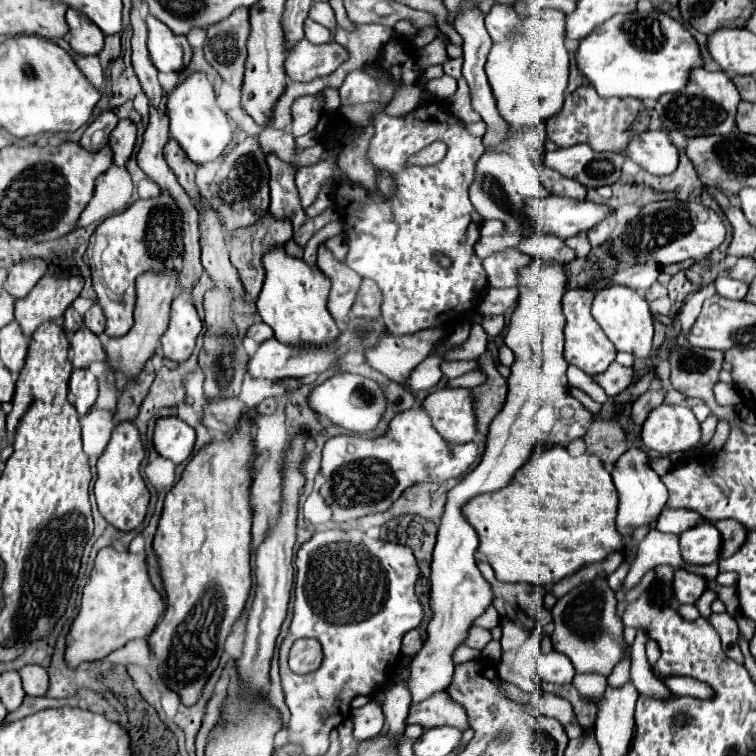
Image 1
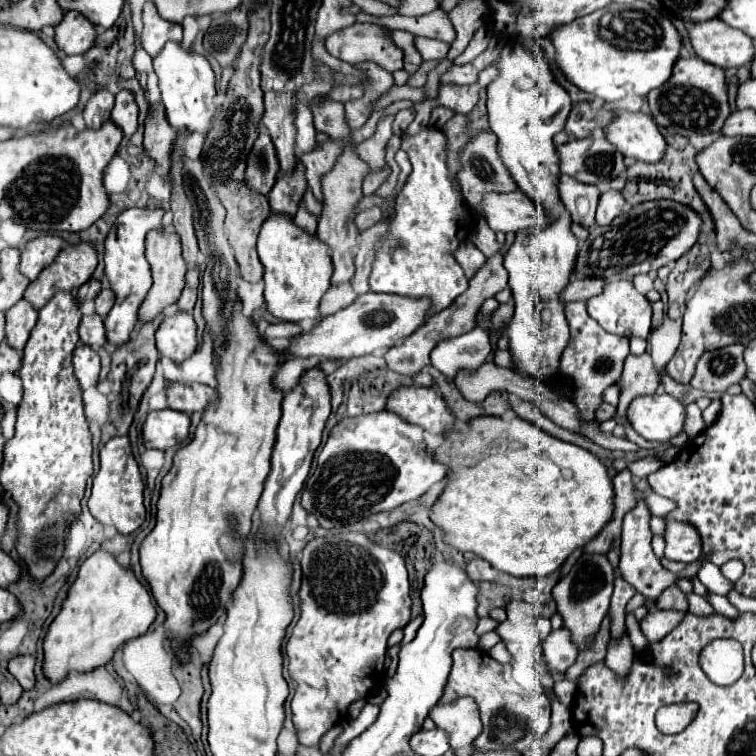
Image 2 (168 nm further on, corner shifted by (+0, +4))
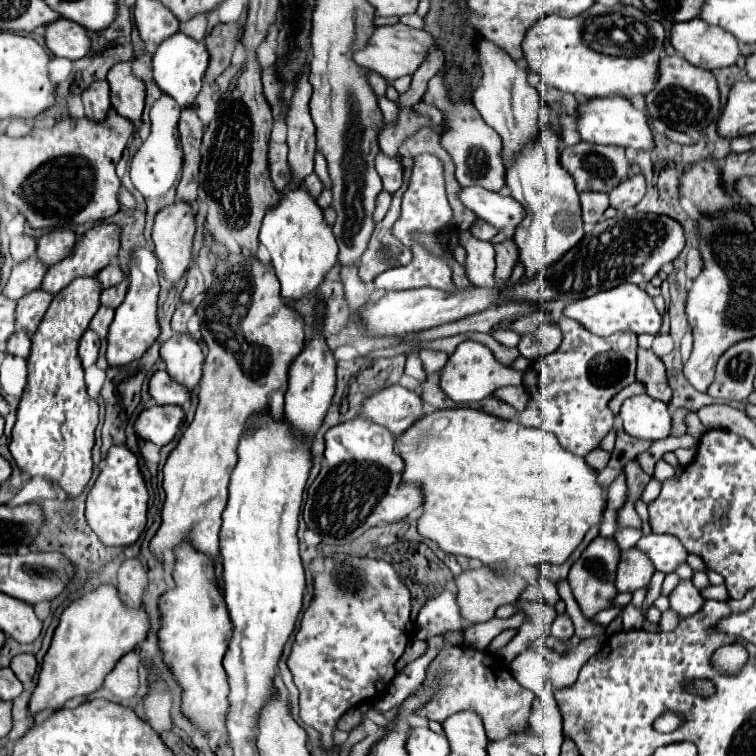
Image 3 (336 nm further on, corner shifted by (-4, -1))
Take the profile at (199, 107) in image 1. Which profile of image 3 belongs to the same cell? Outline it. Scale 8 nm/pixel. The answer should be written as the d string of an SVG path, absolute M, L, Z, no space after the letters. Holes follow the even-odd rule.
M178 31L176 35L168 37L168 41L158 45L152 57L152 65L154 65L154 81L164 93L172 95L180 107L196 105L196 97L204 85L204 73L208 67L208 51L202 41L194 41L184 31Z

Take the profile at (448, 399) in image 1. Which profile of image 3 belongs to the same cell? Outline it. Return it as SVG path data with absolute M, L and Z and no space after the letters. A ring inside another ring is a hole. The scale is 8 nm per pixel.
M390 385L362 403L360 417L384 425L392 435L402 435L414 421L424 415L418 393L400 385Z

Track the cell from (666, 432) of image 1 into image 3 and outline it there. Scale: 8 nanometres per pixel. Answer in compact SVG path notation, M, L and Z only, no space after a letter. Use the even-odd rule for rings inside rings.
M646 393L628 397L622 403L618 415L622 419L624 431L632 437L658 441L666 439L670 433L672 415L668 411L668 405L648 397Z

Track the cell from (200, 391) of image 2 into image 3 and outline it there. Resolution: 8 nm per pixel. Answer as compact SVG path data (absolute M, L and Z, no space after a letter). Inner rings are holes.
M154 371L148 383L148 391L158 405L184 405L188 401L188 389L170 379L166 371Z

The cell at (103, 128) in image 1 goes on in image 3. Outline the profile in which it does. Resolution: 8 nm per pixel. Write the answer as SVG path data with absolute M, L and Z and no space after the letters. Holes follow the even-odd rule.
M94 81L82 93L86 117L92 121L102 121L110 109L110 89L108 81Z

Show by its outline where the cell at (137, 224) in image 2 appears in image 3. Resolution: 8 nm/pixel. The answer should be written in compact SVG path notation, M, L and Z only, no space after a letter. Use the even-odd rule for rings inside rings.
M144 247L138 249L132 255L130 261L130 289L126 299L122 301L122 305L116 309L116 317L110 325L108 331L108 349L106 349L106 361L110 367L116 365L130 365L132 361L140 359L148 347L152 345L152 341L156 341L156 337L160 335L160 325L158 325L158 293L160 293L160 285L158 285L158 273L156 273L158 261L154 257L154 253Z

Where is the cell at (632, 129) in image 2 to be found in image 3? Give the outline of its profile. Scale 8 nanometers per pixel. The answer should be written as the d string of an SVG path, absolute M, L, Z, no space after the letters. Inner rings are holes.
M592 97L576 107L578 121L576 129L584 141L602 143L602 145L620 145L620 147L634 147L634 149L652 149L654 139L648 127L646 113L632 107L626 97Z

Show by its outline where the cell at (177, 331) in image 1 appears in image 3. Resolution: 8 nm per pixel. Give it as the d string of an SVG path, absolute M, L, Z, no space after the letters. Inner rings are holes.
M188 333L184 335L174 335L170 337L162 349L160 349L160 357L166 363L166 371L168 375L188 387L194 389L202 377L202 363L204 363L204 353L198 345L198 341L194 341Z

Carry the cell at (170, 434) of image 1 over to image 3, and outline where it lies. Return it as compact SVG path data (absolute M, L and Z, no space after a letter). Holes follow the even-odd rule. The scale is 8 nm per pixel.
M154 405L150 409L144 409L138 415L134 429L136 429L138 437L142 437L144 441L152 441L158 447L164 447L166 443L170 443L176 437L182 423L184 423L182 407Z

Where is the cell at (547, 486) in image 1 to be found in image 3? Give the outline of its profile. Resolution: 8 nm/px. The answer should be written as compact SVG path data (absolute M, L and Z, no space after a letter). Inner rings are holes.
M444 409L444 411L426 411L424 417L408 433L402 433L396 437L396 453L404 461L404 481L420 485L420 491L424 493L424 505L422 515L418 519L418 533L434 543L450 555L464 555L480 559L484 565L492 563L506 563L506 565L540 565L540 563L564 563L568 555L582 543L586 531L598 523L602 523L602 513L606 507L604 491L596 481L596 473L586 465L582 457L576 457L560 447L558 439L552 433L534 429L534 427L522 427L520 423L498 419L494 415L488 415L484 411L476 409Z

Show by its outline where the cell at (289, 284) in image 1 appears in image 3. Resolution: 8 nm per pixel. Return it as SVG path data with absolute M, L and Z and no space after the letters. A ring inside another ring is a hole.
M294 189L294 191L288 191L288 193L280 195L280 201L272 209L268 209L268 213L264 215L262 229L260 229L260 241L270 251L272 265L274 265L276 277L282 285L282 297L284 299L294 299L296 301L304 293L316 291L320 287L320 283L324 281L324 275L338 261L338 245L336 245L336 239L332 235L332 227L324 221L322 209L318 207L316 199L306 189Z

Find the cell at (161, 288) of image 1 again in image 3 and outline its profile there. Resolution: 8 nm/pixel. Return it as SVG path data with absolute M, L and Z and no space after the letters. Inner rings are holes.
M176 201L176 203L160 209L154 217L152 239L154 239L154 245L156 245L156 257L160 261L164 277L172 283L176 283L190 267L194 231L196 231L196 217L194 217L192 205L186 203L186 201Z

